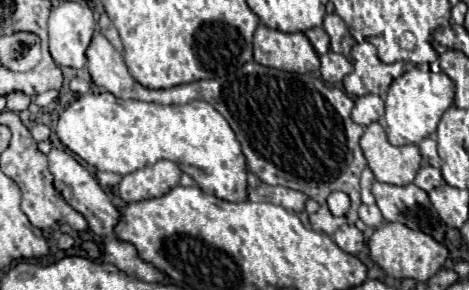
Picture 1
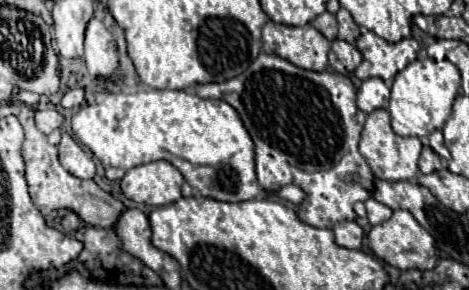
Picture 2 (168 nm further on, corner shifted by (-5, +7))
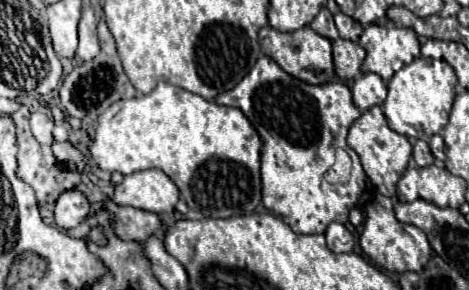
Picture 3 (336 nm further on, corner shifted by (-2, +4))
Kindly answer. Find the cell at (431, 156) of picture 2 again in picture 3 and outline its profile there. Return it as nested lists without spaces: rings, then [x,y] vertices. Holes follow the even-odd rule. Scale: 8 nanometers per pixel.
[[[416,140],[416,142],[414,142],[412,158],[414,158],[414,162],[416,162],[418,166],[430,166],[430,164],[434,162],[434,156],[432,156],[426,140]]]

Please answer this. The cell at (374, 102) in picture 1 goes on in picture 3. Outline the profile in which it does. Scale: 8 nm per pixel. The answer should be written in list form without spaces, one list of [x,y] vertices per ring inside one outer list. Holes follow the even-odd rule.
[[[372,72],[362,74],[352,84],[352,98],[360,112],[372,106],[380,106],[386,100],[386,84],[380,76],[374,76]]]

